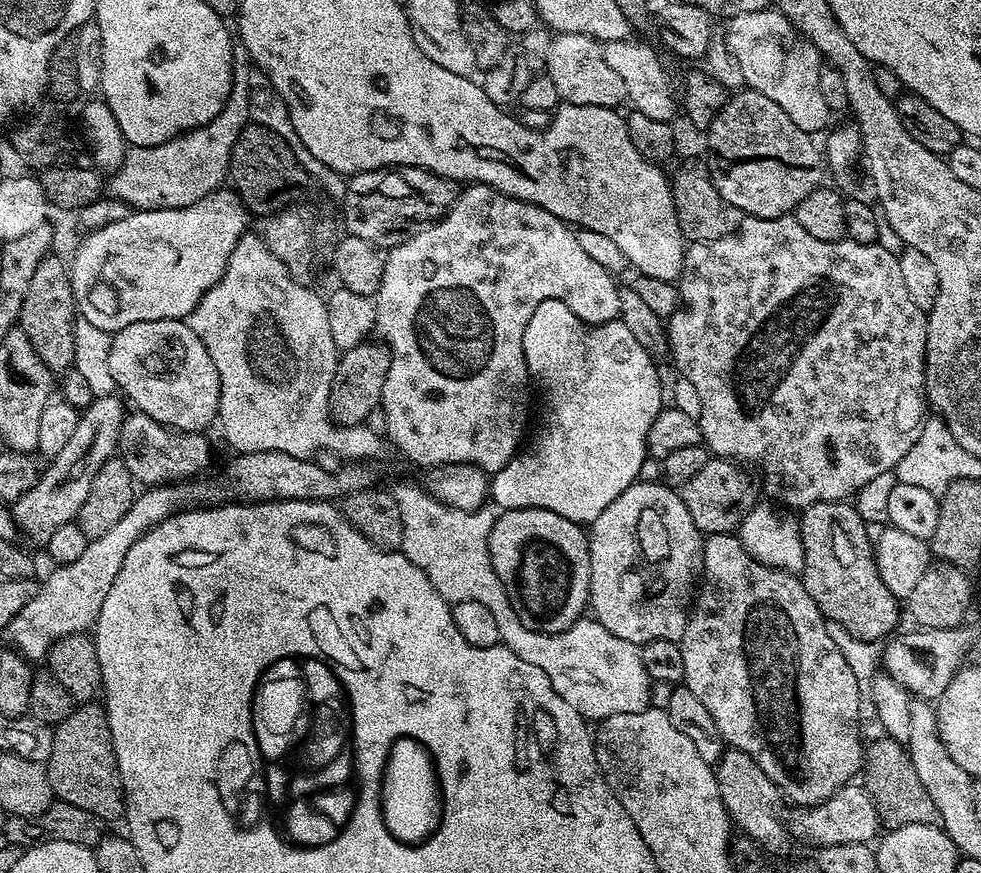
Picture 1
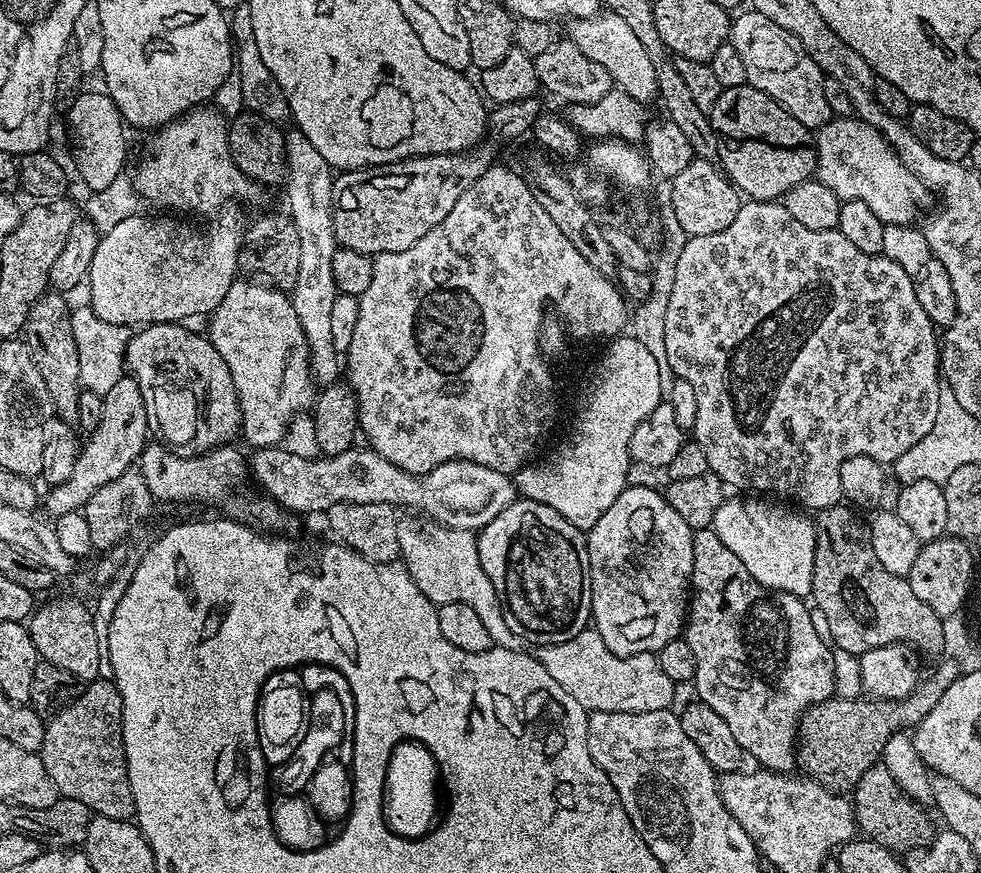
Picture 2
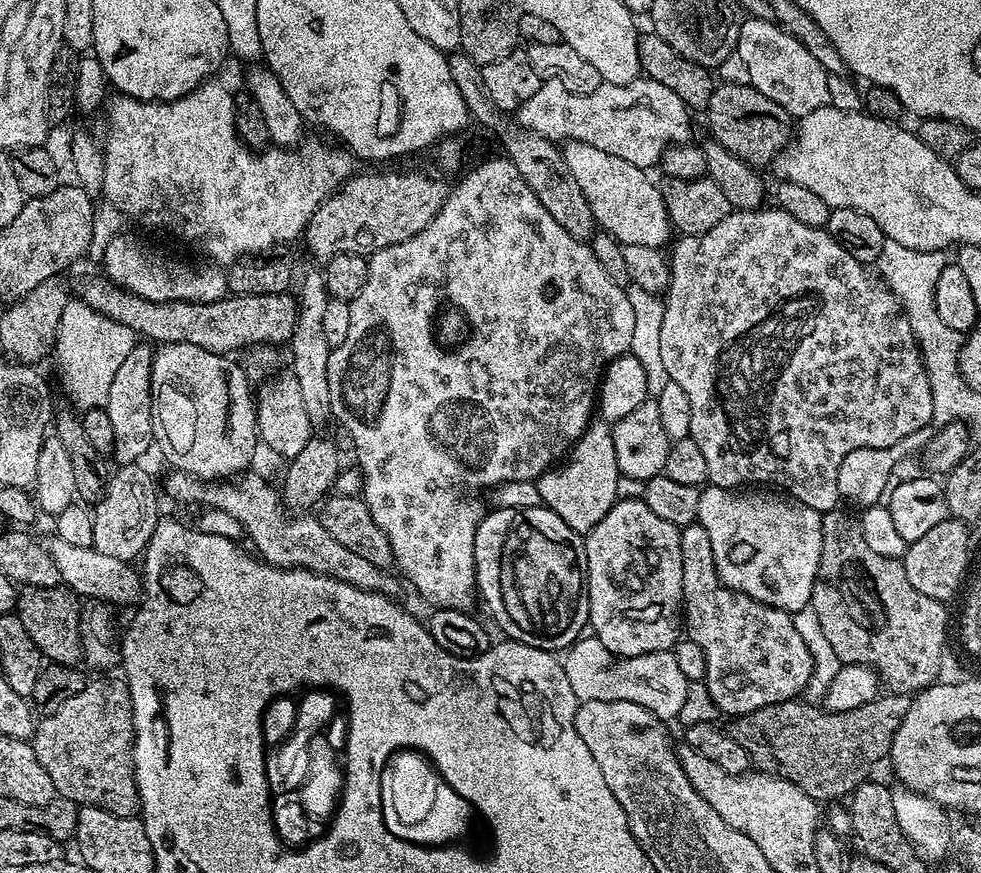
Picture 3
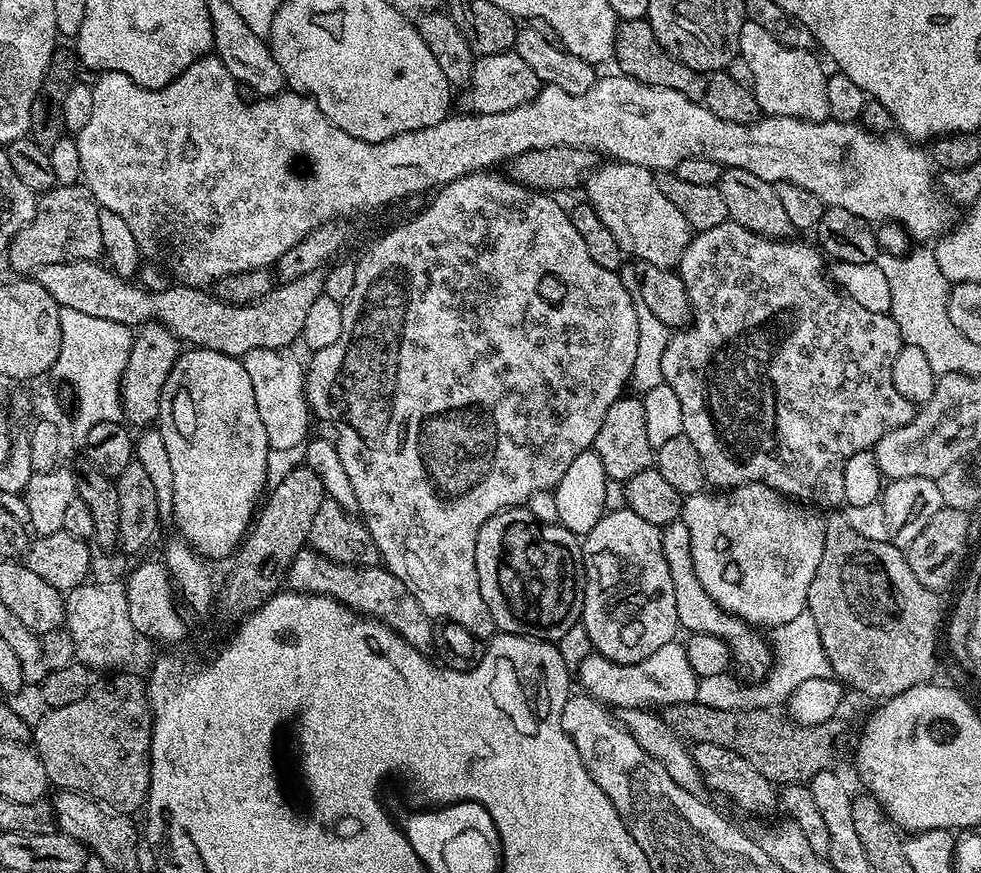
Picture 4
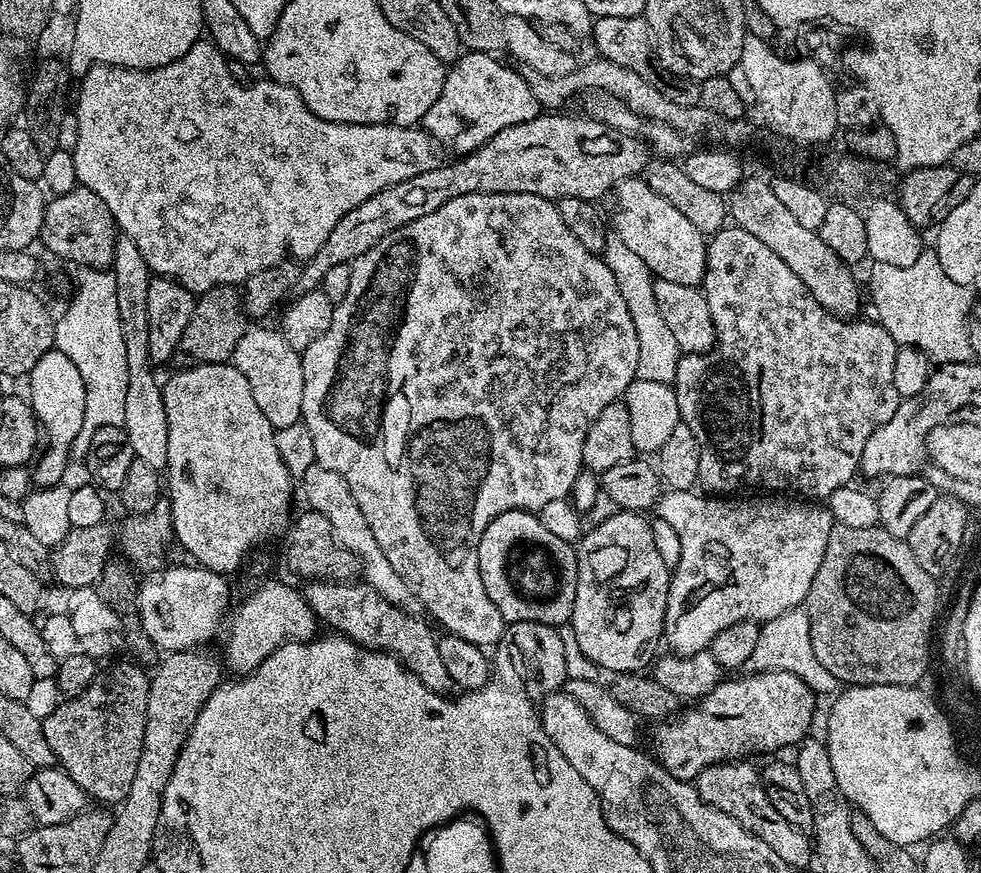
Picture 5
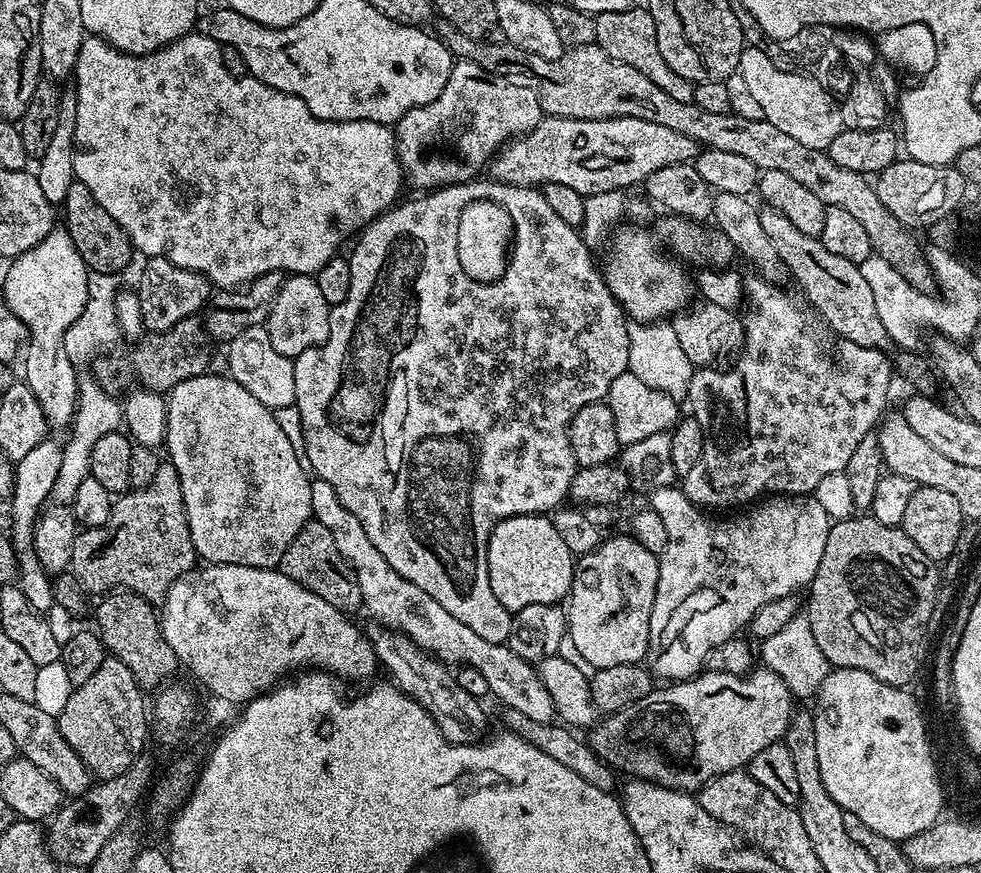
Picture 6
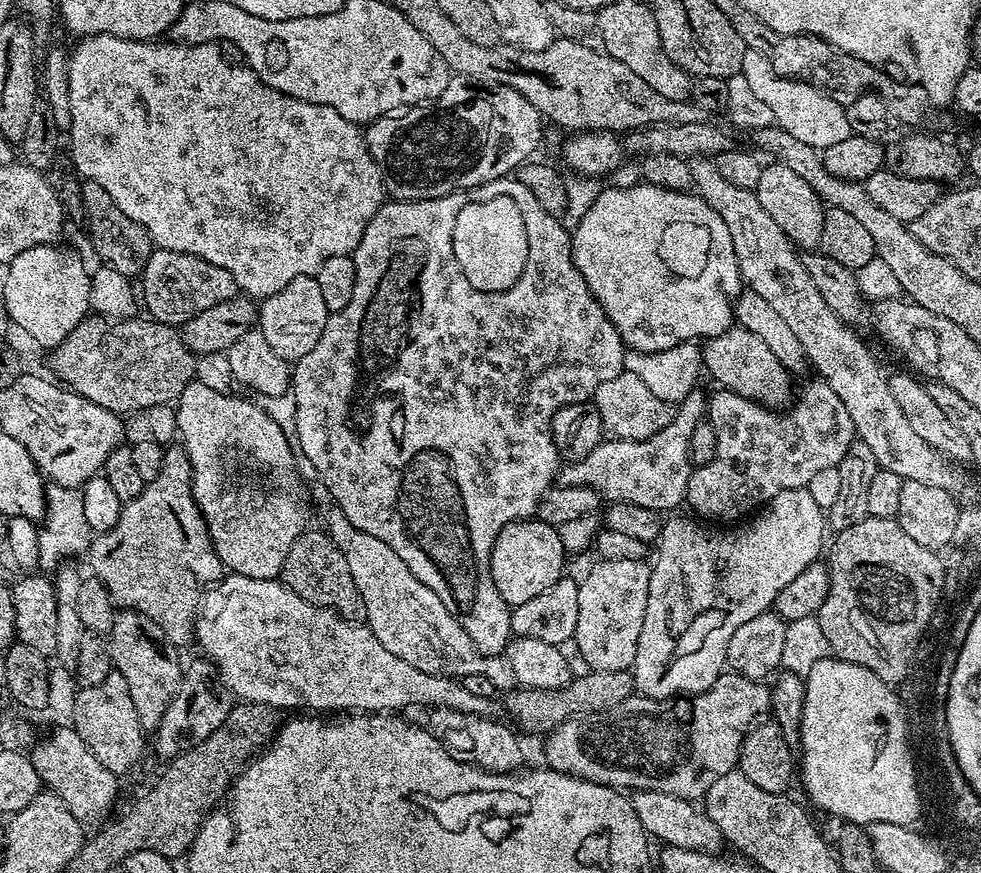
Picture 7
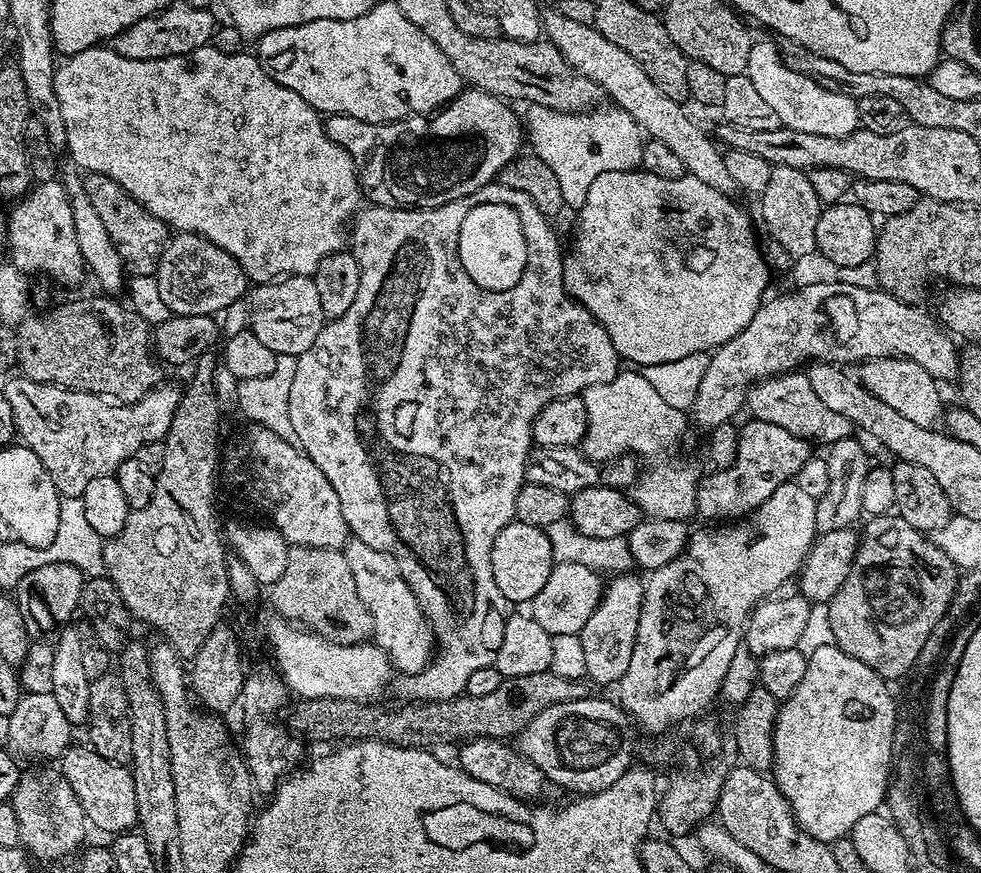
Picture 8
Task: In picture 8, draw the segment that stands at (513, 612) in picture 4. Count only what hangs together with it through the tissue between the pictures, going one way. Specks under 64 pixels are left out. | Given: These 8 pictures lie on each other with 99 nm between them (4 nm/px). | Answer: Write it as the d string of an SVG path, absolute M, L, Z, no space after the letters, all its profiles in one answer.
M519 518L502 529L494 538L494 550L490 550L490 566L494 570L494 582L509 605L527 605L546 586L554 567L550 538L545 529L526 526Z

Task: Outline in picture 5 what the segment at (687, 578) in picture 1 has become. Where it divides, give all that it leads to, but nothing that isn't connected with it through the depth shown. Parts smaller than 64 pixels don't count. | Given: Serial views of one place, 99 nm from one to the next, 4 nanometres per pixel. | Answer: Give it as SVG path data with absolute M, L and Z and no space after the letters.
M619 510L612 517L606 518L600 524L592 524L580 537L575 545L576 561L578 562L578 590L574 594L574 610L570 621L570 629L572 628L572 636L576 639L576 648L589 660L592 664L597 664L600 668L605 668L611 674L623 674L626 672L643 673L644 668L653 663L657 659L658 651L656 647L662 644L664 634L664 619L666 618L666 598L669 586L670 570L666 566L666 562L662 562L662 554L658 554L658 546L654 546L654 534L652 533L651 523L638 512L625 512Z

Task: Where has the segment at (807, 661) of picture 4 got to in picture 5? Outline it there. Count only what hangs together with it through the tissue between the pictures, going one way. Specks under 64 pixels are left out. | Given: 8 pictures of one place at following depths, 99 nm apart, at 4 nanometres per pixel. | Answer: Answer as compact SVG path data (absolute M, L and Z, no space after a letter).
M802 606L792 608L761 625L757 645L754 646L754 651L745 664L745 669L749 673L790 672L802 679L818 696L830 693L833 695L840 686L839 681L826 670L826 666L818 662L818 658L814 655L810 639L809 614Z

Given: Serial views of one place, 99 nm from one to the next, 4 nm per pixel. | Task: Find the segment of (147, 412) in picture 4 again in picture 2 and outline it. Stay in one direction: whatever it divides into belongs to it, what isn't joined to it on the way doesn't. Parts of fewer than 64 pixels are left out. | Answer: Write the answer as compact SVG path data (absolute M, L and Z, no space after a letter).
M124 374L103 398L102 418L98 418L94 431L87 433L88 441L85 439L81 443L70 478L61 484L51 485L47 489L48 496L46 492L43 497L42 504L48 507L49 517L81 511L94 490L106 486L106 482L114 482L114 478L129 471L139 461L144 445L149 443L150 421L142 402L142 390L138 390L138 382L131 375Z

